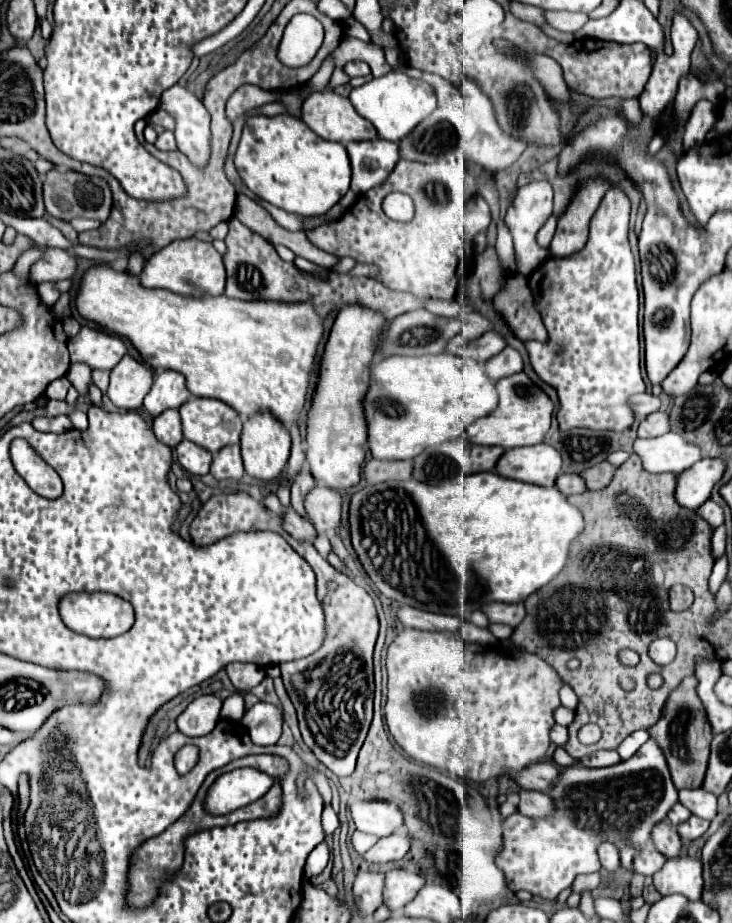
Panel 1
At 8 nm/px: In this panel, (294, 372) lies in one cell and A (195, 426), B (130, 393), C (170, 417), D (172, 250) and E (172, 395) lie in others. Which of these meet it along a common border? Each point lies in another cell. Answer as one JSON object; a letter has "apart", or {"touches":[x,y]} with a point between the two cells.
{"A":{"touches":[221,401]},"B":{"touches":[147,364]},"C":"apart","D":{"touches":[176,291]},"E":{"touches":[179,373]}}

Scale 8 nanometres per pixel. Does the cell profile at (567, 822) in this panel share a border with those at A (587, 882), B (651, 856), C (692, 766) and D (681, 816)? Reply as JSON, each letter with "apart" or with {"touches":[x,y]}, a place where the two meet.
{"A":{"touches":[584,873]},"B":{"touches":[643,848]},"C":{"touches":[665,761]},"D":{"touches":[670,809]}}

